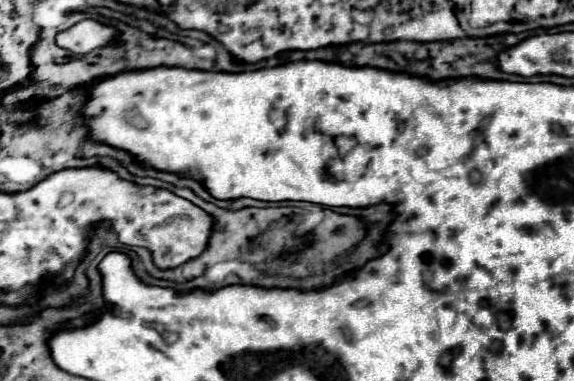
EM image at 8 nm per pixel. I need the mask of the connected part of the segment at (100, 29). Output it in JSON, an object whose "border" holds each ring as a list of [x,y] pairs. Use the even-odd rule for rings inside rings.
{"border":[[[84,19],[56,35],[58,47],[66,47],[66,51],[76,55],[86,55],[92,49],[110,43],[112,39],[114,39],[114,29],[94,19]]]}

